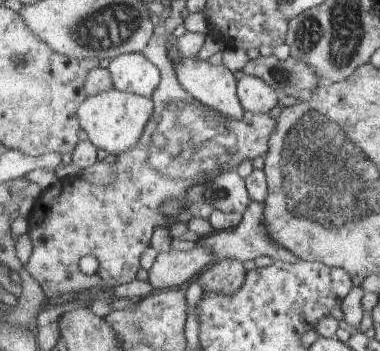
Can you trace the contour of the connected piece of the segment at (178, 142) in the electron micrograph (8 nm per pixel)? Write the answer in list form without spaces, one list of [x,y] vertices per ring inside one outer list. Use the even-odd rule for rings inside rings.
[[[153,36],[143,53],[162,71],[162,81],[155,89],[154,113],[147,123],[142,139],[135,148],[115,156],[112,166],[114,180],[112,183],[89,182],[79,176],[63,178],[57,185],[48,187],[33,207],[29,216],[31,228],[27,232],[33,249],[28,261],[22,266],[28,274],[40,284],[49,299],[63,300],[74,296],[82,297],[89,288],[114,286],[130,283],[137,278],[141,270],[141,256],[149,246],[157,226],[170,226],[169,216],[159,212],[160,204],[168,198],[184,199],[185,208],[189,209],[189,188],[197,186],[200,181],[207,183],[224,171],[236,171],[237,166],[245,160],[255,160],[257,156],[265,157],[270,147],[270,138],[276,129],[276,120],[267,113],[246,111],[243,118],[231,118],[219,113],[197,100],[187,92],[179,82],[174,64],[167,52],[167,36]],[[93,256],[98,267],[93,274],[81,270],[81,258]]]

